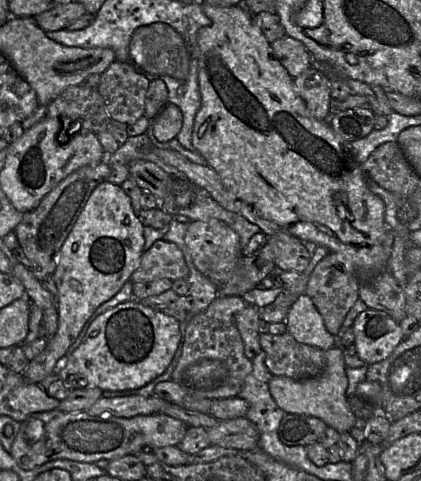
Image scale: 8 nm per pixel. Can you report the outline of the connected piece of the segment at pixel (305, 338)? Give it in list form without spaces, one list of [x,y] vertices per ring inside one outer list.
[[[305,293],[296,297],[291,304],[285,324],[287,332],[300,343],[324,351],[334,346],[335,336],[327,330],[320,313]]]

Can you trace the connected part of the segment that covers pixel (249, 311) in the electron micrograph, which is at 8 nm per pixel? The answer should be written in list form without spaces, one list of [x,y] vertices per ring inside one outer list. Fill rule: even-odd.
[[[254,305],[248,306],[236,317],[236,325],[244,343],[244,353],[249,359],[253,359],[260,351],[260,334],[262,321],[260,311]]]

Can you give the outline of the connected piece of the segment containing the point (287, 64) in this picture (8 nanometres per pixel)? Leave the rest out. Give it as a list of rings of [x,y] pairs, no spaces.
[[[286,35],[270,44],[275,56],[293,79],[313,66],[313,58],[301,41]]]

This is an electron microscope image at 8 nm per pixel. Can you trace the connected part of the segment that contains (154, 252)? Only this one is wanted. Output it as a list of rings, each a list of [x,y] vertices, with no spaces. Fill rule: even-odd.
[[[157,240],[144,251],[130,281],[148,283],[160,279],[187,280],[188,275],[189,269],[180,248],[174,243]]]

